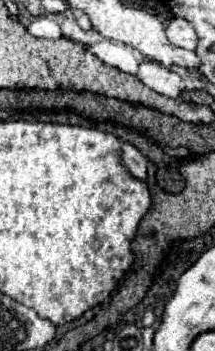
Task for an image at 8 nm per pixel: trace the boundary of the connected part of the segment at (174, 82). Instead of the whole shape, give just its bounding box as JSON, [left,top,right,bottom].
[136,61,184,99]

